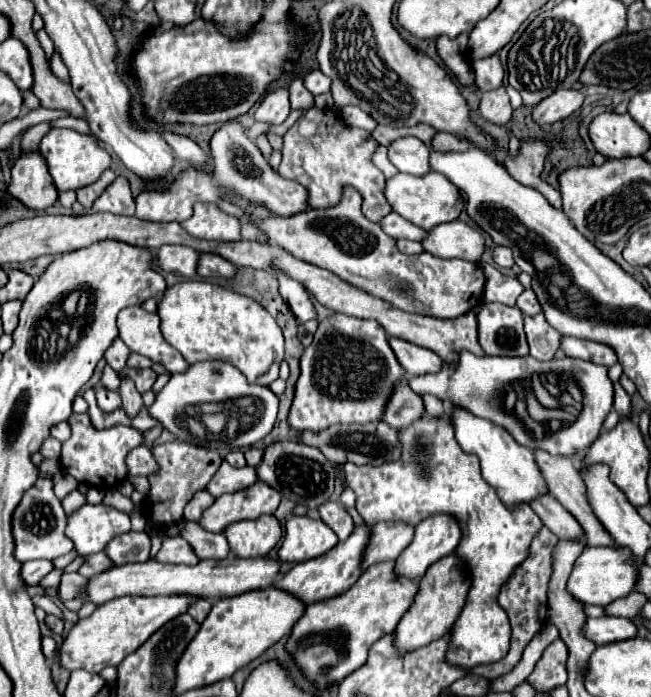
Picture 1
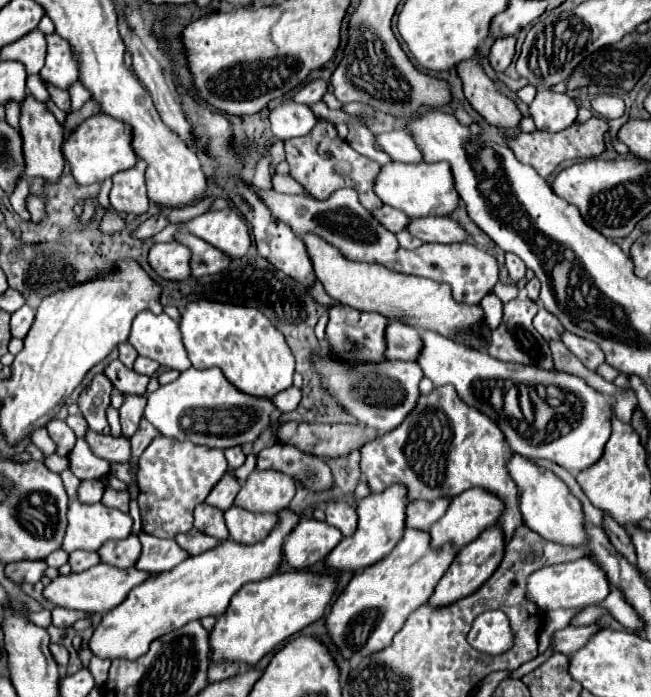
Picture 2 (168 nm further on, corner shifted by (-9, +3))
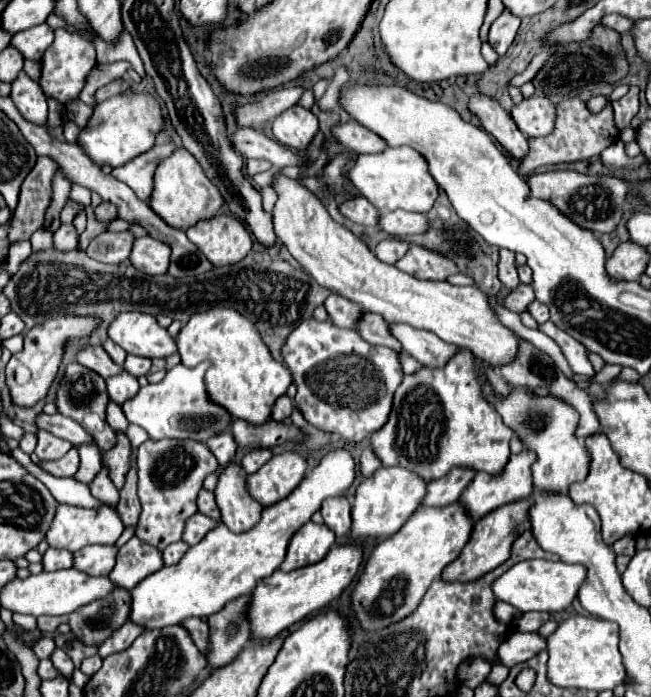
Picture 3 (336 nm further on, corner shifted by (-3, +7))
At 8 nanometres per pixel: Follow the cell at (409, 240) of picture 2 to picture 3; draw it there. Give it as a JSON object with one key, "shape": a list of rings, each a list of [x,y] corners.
{"shape":[[[386,239],[382,243],[378,243],[374,255],[382,261],[382,263],[388,263],[388,265],[394,265],[396,261],[400,261],[408,251],[408,245],[404,241],[398,241],[398,239]]]}

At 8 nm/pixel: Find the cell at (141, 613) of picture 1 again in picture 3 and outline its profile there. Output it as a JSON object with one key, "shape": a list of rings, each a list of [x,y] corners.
{"shape":[[[336,449],[322,457],[322,461],[306,473],[302,483],[290,493],[290,497],[262,509],[258,525],[244,533],[232,533],[224,523],[214,527],[198,545],[190,547],[178,565],[162,567],[146,577],[132,591],[130,621],[144,625],[146,629],[178,625],[188,617],[210,617],[226,601],[250,593],[258,581],[270,577],[284,561],[286,547],[292,535],[320,511],[320,503],[326,497],[344,495],[356,479],[356,461],[350,451]]]}

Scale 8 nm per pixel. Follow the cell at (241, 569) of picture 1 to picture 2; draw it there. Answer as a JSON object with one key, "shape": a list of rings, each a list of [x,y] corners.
{"shape":[[[94,565],[92,569],[86,569],[82,573],[70,573],[70,575],[62,575],[58,579],[54,579],[46,589],[44,595],[46,599],[50,599],[54,605],[66,607],[66,609],[78,609],[78,611],[86,611],[90,615],[104,615],[110,609],[114,609],[116,605],[120,605],[124,601],[124,597],[128,597],[128,593],[142,585],[148,577],[152,577],[150,571],[140,571],[134,567],[126,567],[126,569],[118,569],[112,565]]]}

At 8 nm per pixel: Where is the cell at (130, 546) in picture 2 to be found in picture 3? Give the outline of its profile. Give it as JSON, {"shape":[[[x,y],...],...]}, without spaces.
{"shape":[[[92,545],[86,549],[80,549],[78,553],[74,553],[74,569],[92,575],[92,577],[100,577],[100,575],[108,575],[110,569],[116,563],[116,547],[114,545]]]}

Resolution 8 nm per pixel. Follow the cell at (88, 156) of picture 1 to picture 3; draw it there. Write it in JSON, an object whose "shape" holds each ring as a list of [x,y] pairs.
{"shape":[[[128,91],[128,93],[102,101],[94,109],[94,115],[90,117],[86,129],[80,131],[80,147],[98,165],[108,163],[112,167],[118,167],[118,165],[124,165],[126,161],[146,153],[148,149],[152,149],[156,143],[156,137],[162,133],[162,129],[164,129],[164,115],[162,115],[162,109],[160,109],[160,103],[156,101],[156,97]]]}

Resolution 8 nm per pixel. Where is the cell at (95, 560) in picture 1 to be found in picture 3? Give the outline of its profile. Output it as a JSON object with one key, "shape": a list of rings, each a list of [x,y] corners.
{"shape":[[[48,549],[42,555],[42,567],[44,571],[58,571],[58,569],[70,569],[72,567],[72,553],[58,551],[58,549]]]}

